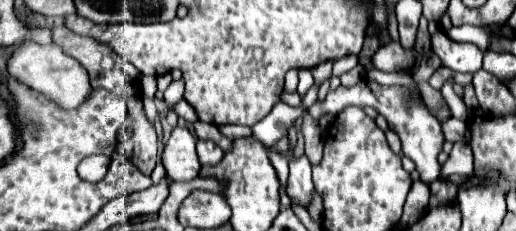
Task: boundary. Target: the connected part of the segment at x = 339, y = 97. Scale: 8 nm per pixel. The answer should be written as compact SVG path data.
M364 78L364 80L360 80L352 88L340 86L336 90L328 90L328 94L326 94L324 100L316 100L310 106L310 112L318 120L318 118L322 118L322 114L338 114L346 106L358 106L358 108L370 106L370 108L374 108L378 114L382 114L388 120L390 128L394 128L398 132L398 136L402 140L402 152L404 152L404 156L408 156L416 164L420 180L424 184L430 184L440 174L438 154L442 152L444 136L442 136L442 130L440 130L440 122L432 114L428 114L426 108L422 108L418 102L412 104L410 110L404 108L406 96L416 96L416 94L410 92L410 90L406 90L406 88L402 88L402 86L380 86L380 84L370 82L370 80Z

